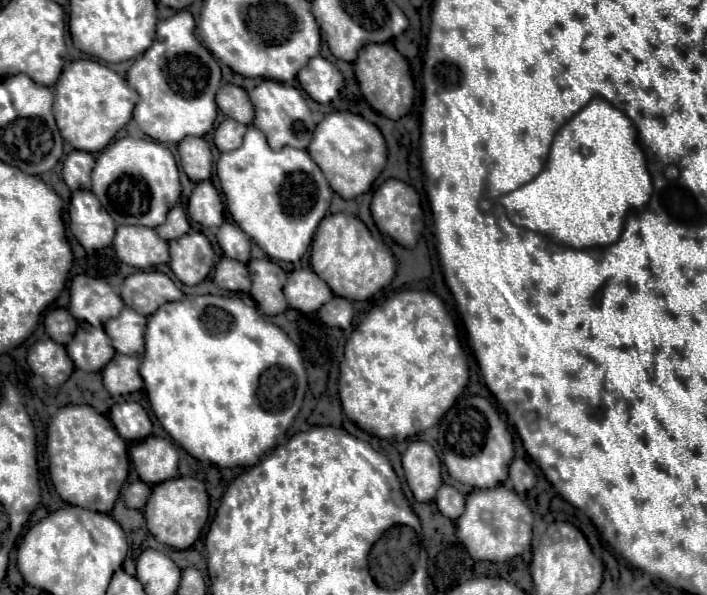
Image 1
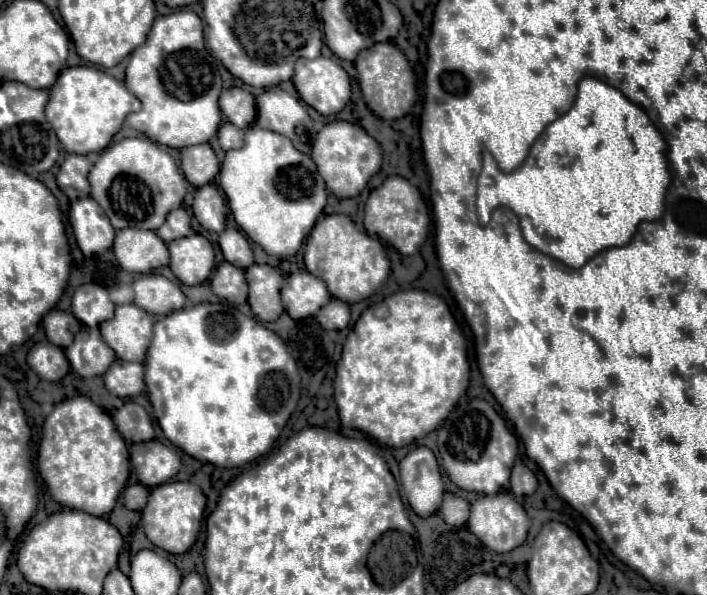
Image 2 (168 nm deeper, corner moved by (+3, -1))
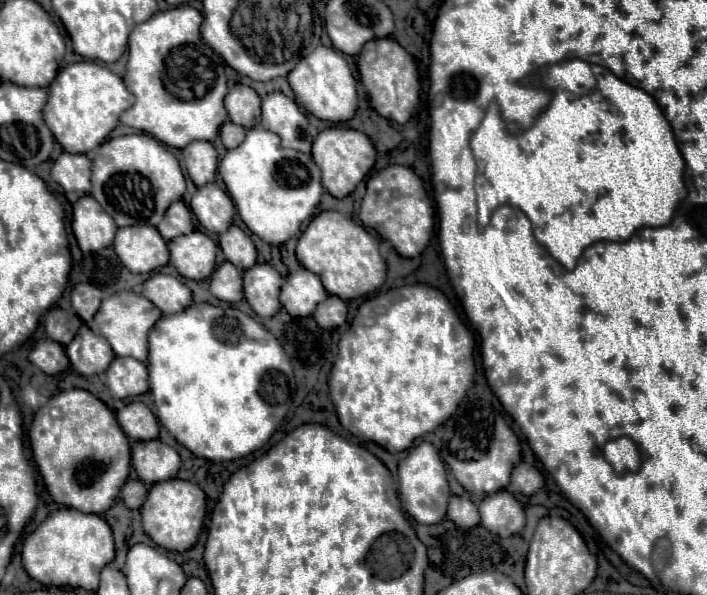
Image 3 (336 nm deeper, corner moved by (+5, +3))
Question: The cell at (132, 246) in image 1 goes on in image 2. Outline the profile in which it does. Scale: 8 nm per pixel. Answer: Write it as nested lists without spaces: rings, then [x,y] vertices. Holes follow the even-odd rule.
[[[119,229],[115,233],[113,253],[129,273],[149,273],[169,263],[167,245],[147,229]]]

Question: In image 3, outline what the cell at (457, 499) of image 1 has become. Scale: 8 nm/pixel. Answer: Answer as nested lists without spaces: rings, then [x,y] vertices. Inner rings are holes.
[[[453,495],[451,501],[449,501],[447,517],[449,517],[455,525],[465,527],[465,529],[471,529],[471,527],[477,527],[477,525],[479,525],[477,505],[475,505],[471,499],[467,499],[467,497],[457,497],[457,495]]]

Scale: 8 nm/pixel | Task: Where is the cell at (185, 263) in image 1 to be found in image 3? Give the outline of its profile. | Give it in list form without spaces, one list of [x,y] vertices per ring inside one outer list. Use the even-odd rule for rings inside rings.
[[[201,231],[181,235],[169,243],[171,263],[187,279],[207,279],[215,269],[217,245]]]

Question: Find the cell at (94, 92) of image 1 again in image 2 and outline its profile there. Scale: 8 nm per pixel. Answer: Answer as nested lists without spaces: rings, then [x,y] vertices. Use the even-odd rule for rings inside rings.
[[[77,65],[65,67],[61,71],[57,83],[51,89],[51,99],[45,107],[45,115],[49,117],[59,143],[69,153],[87,155],[103,151],[111,143],[113,135],[121,129],[127,113],[137,109],[141,109],[141,101],[127,91],[123,81],[117,81],[115,77],[95,67]]]

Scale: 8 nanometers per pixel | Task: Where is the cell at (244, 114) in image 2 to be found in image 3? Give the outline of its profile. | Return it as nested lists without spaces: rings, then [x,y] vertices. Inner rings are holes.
[[[235,85],[225,97],[225,109],[231,121],[251,129],[261,119],[261,97],[247,85]]]

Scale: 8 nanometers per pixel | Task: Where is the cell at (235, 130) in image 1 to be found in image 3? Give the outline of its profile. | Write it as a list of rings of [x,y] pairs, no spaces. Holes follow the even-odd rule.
[[[227,121],[223,125],[223,129],[221,129],[221,141],[223,141],[223,145],[227,149],[239,147],[243,143],[243,139],[245,139],[245,129],[241,125],[235,125],[231,121]]]

